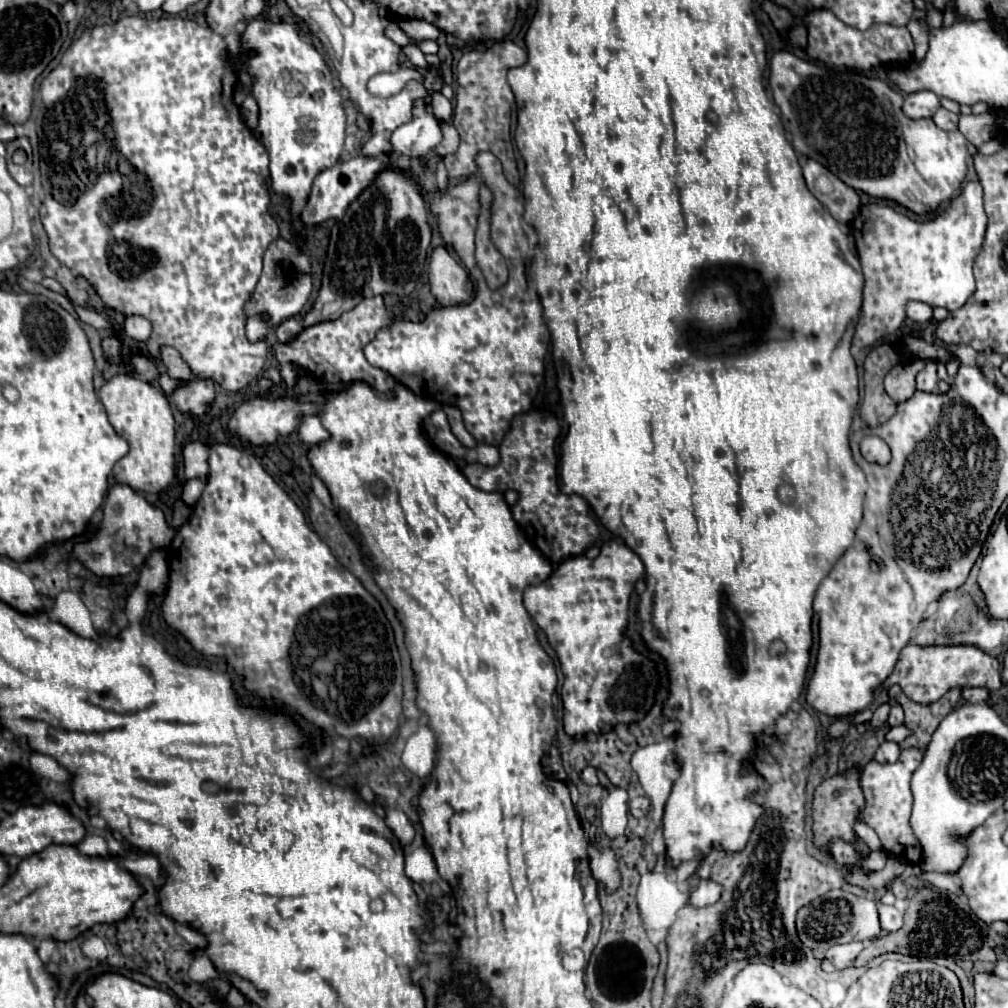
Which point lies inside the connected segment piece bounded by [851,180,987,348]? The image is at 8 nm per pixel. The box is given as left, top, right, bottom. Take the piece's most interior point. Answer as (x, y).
(944, 276)

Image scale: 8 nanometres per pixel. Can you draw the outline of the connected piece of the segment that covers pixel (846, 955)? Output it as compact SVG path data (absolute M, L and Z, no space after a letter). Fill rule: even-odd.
M849 942L841 946L833 946L825 952L825 958L835 966L835 968L849 968L853 966L855 958L863 950L863 942Z

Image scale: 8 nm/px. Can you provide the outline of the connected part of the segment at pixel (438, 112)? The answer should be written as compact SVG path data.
M435 94L433 96L433 114L435 114L437 120L443 120L443 122L451 120L453 106L451 106L451 102L443 94Z

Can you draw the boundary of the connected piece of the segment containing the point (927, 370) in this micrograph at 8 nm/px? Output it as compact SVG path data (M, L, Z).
M931 360L925 364L925 368L917 374L917 390L923 392L933 392L937 386L939 378L937 378L937 362Z

